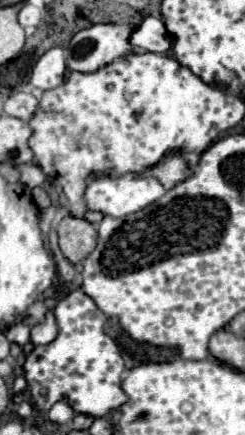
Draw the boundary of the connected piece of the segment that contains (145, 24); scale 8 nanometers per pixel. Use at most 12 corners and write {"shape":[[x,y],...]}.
{"shape":[[145,16],[129,36],[135,48],[167,52],[165,24]]}

